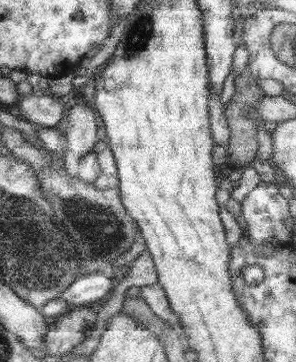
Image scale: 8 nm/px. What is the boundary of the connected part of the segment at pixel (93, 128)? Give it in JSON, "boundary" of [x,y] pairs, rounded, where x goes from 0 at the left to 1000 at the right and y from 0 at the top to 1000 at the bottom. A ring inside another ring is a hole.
{"boundary":[[[250,293],[226,323],[230,348],[223,354],[223,414],[240,414],[270,445],[301,431],[334,398],[334,320],[318,304],[318,293]]]}

